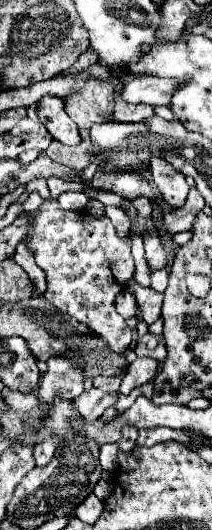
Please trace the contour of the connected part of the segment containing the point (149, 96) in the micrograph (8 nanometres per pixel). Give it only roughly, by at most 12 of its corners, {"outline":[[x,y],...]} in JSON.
{"outline":[[136,77],[124,83],[132,105],[168,105],[172,81]]}

